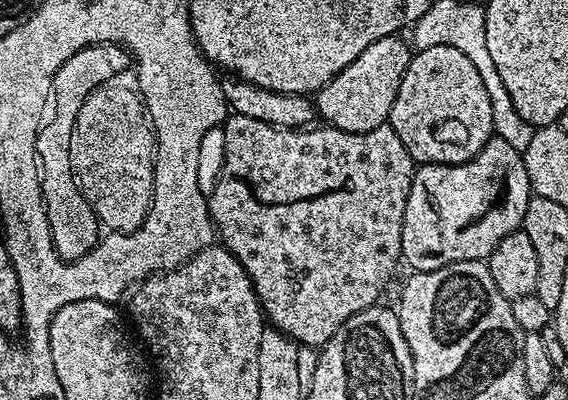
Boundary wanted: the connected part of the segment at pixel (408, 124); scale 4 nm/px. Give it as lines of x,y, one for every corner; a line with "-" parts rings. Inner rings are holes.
434,45
430,49
419,49
413,54
406,69
406,77
402,77
398,97
394,101
391,113
388,114
388,123
394,129
394,133
398,133
402,145
406,145
410,157
420,165
468,163
476,158
494,135
492,102
490,93
486,93
482,73
474,69
474,61
470,61
466,53
458,53
458,49
450,49
450,45

